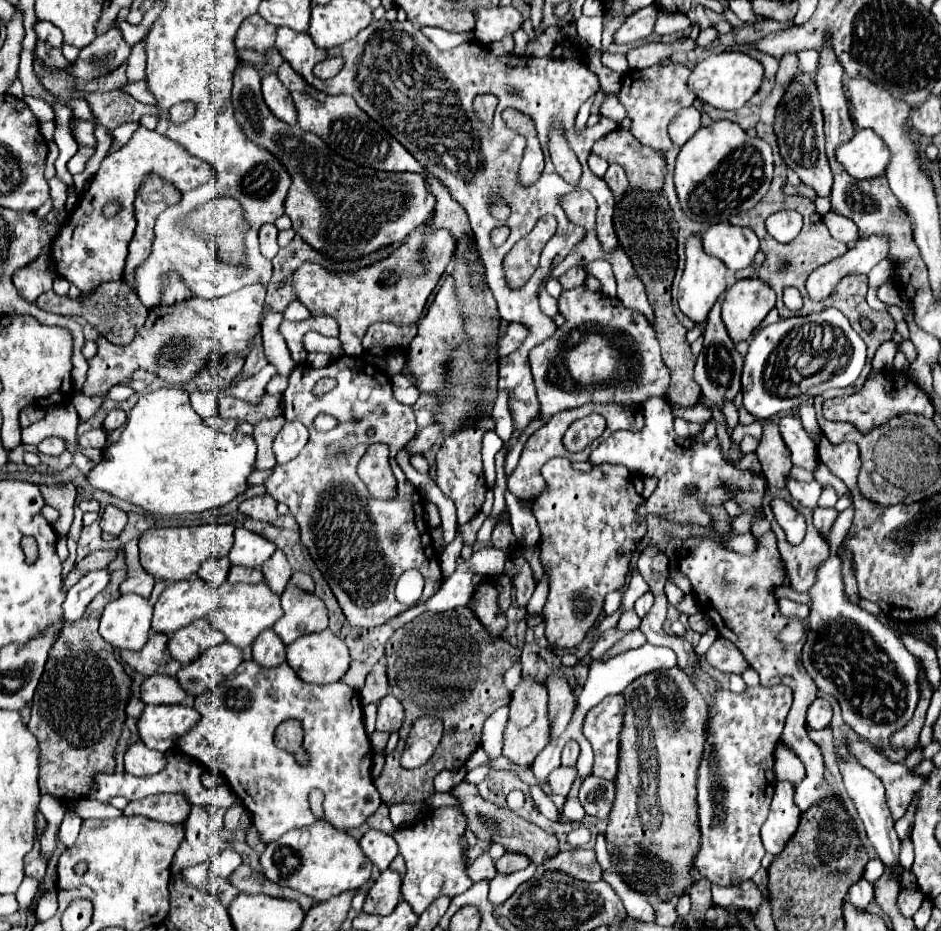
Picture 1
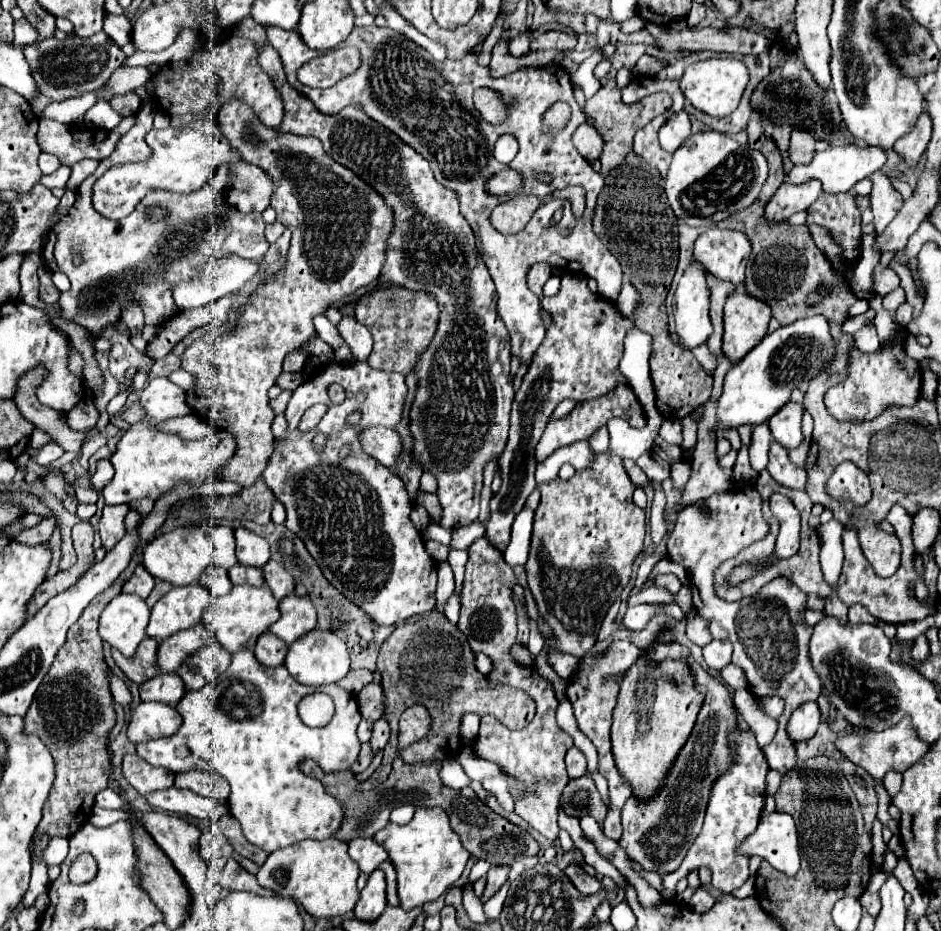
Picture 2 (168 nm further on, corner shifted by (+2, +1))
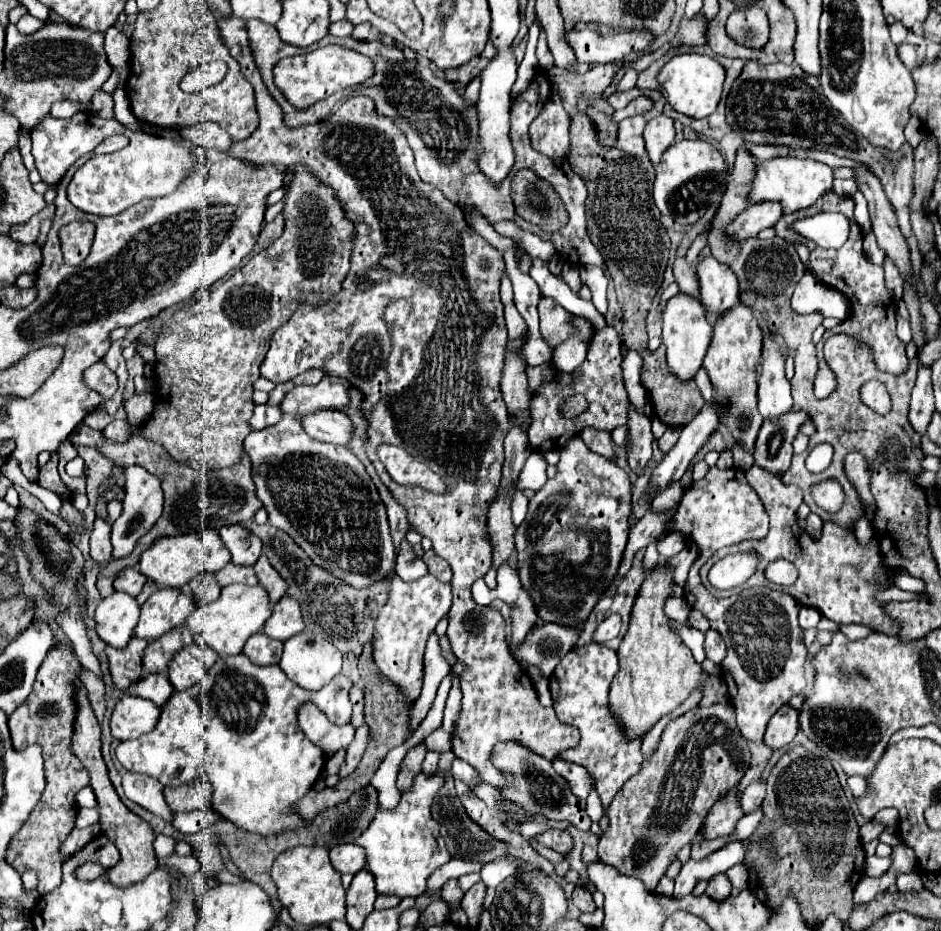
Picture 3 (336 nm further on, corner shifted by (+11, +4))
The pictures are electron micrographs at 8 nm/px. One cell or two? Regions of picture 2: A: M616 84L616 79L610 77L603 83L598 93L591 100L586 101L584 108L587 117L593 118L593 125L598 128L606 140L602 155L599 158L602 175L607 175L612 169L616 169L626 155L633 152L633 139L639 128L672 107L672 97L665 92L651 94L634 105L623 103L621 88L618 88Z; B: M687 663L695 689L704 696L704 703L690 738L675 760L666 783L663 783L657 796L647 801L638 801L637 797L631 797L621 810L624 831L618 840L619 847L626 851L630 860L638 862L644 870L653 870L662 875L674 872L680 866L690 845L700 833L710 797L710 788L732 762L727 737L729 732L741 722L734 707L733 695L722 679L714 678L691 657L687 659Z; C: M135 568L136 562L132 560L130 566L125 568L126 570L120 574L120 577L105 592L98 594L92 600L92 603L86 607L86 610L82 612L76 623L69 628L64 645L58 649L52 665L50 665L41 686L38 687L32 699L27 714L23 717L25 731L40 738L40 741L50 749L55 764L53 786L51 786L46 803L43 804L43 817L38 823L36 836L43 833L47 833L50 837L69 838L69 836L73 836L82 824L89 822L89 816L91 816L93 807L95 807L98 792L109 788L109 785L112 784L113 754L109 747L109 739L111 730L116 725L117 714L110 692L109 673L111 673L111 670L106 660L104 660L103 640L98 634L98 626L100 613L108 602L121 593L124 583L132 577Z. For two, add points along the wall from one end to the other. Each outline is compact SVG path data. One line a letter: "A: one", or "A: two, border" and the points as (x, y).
A: one
B: one
C: one

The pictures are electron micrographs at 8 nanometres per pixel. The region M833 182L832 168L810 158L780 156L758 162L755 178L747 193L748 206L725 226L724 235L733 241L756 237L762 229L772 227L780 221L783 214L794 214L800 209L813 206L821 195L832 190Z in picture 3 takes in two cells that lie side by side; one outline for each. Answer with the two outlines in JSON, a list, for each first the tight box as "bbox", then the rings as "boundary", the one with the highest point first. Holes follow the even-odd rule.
[{"bbox":[746,157,833,215],"boundary":[[[773,157],[756,163],[755,178],[746,201],[748,206],[767,201],[777,202],[780,203],[783,213],[790,215],[813,206],[821,195],[832,190],[833,182],[833,170],[825,163],[810,158]]]},{"bbox":[724,201,783,241],"boundary":[[[767,201],[747,206],[725,226],[724,235],[733,241],[756,237],[762,229],[772,227],[780,221],[783,214],[782,207],[777,202]]]}]

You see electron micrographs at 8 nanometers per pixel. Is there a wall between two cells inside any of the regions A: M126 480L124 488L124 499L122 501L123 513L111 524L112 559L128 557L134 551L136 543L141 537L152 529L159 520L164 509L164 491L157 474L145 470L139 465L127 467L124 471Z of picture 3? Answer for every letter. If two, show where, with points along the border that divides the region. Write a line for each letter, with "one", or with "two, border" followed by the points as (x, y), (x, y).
A: one

